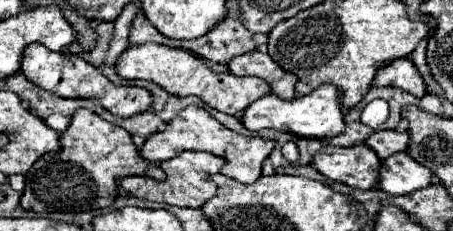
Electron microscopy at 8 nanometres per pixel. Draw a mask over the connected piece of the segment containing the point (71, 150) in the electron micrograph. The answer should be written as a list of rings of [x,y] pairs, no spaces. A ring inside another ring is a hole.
[[[86,108],[72,116],[70,128],[60,136],[60,142],[60,152],[42,156],[28,170],[26,188],[20,198],[22,208],[34,212],[90,212],[96,208],[110,208],[118,198],[120,178],[150,176],[162,180],[166,176],[158,164],[142,158],[126,130]]]

